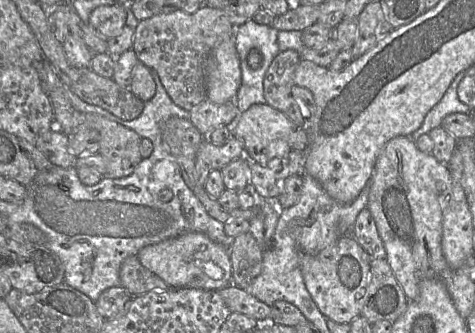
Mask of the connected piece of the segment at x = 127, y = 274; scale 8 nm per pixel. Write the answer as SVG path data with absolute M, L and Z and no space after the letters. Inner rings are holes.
M135 255L124 259L119 276L120 286L125 287L133 296L141 295L151 290L171 288L158 275L145 268Z

